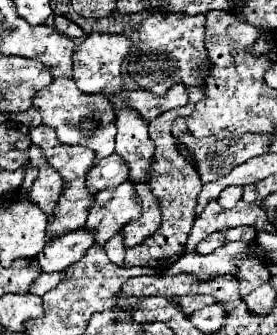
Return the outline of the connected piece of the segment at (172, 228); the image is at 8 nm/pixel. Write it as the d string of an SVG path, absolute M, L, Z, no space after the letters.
M187 86L189 92L189 104L179 108L179 110L171 110L167 114L161 114L159 118L155 118L153 122L149 122L149 138L153 140L155 146L163 146L159 156L153 160L151 164L151 172L149 172L149 188L153 192L153 196L159 200L161 206L161 228L159 232L155 232L151 238L147 238L147 242L143 246L135 246L131 250L125 252L125 266L149 266L149 268L163 268L169 262L177 262L183 252L185 252L185 242L189 236L189 230L193 226L195 220L195 206L197 206L197 196L201 192L203 182L199 180L199 176L195 174L195 168L191 162L185 160L185 156L179 154L179 150L175 148L175 138L171 136L171 126L175 118L187 118L195 108L195 104L199 98L203 98L203 88L199 86Z

